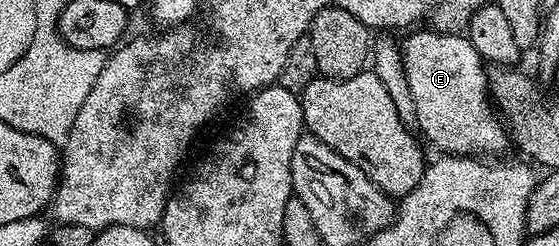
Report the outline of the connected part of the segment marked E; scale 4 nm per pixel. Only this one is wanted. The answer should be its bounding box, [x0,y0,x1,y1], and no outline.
[402,31,509,158]

